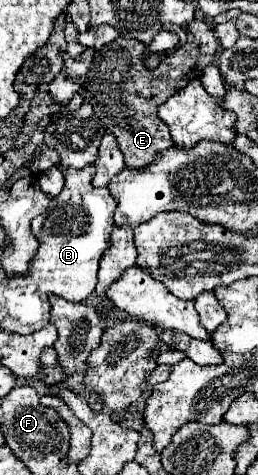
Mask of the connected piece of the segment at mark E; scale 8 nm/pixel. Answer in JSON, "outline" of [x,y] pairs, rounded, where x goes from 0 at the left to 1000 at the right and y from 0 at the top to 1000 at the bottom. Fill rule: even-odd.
{"outline":[[[752,40],[729,61],[736,78],[721,95],[643,116],[597,149],[574,149],[558,141],[558,95],[527,82],[457,78],[364,116],[364,133],[349,137],[349,149],[318,179],[318,200],[326,213],[364,225],[364,238],[395,251],[403,267],[450,284],[496,356],[574,352],[620,322],[674,305],[651,267],[612,246],[612,221],[721,183],[744,166],[775,166],[791,141],[814,137],[829,116],[845,112],[845,82],[829,78],[814,48],[798,48],[791,40]]]}

